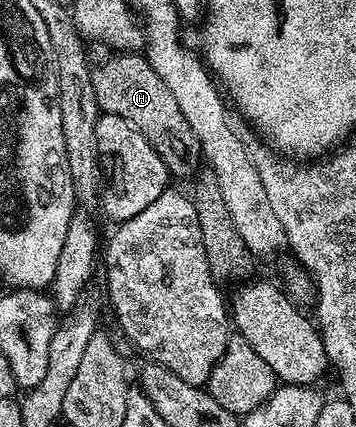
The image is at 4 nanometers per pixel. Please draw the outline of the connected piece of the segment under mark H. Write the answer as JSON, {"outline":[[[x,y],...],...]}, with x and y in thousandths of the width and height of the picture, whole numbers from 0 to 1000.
{"outline":[[[390,119],[303,126],[281,152],[258,159],[258,190],[264,230],[284,265],[337,269],[354,286],[365,286],[365,295],[382,297],[441,354],[444,368],[455,370],[486,415],[537,417],[565,400],[556,314],[545,314],[534,286],[522,286],[466,192],[433,173],[433,155],[421,155],[413,129]]]}

